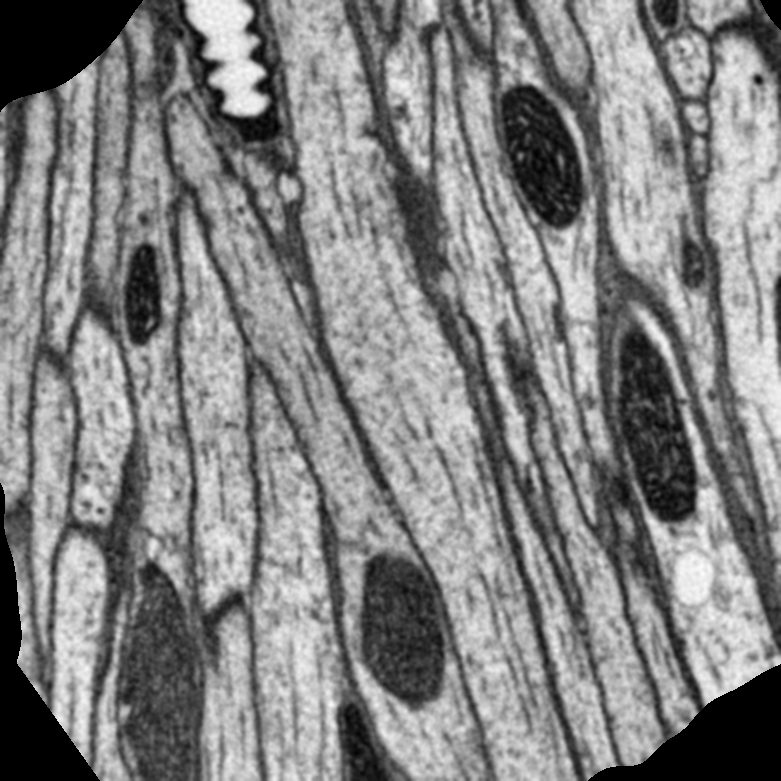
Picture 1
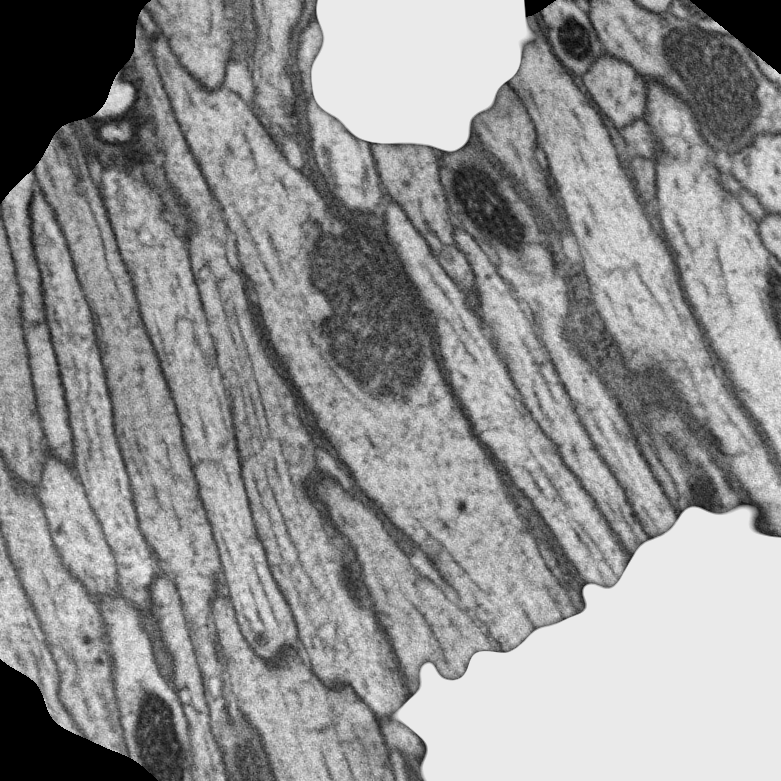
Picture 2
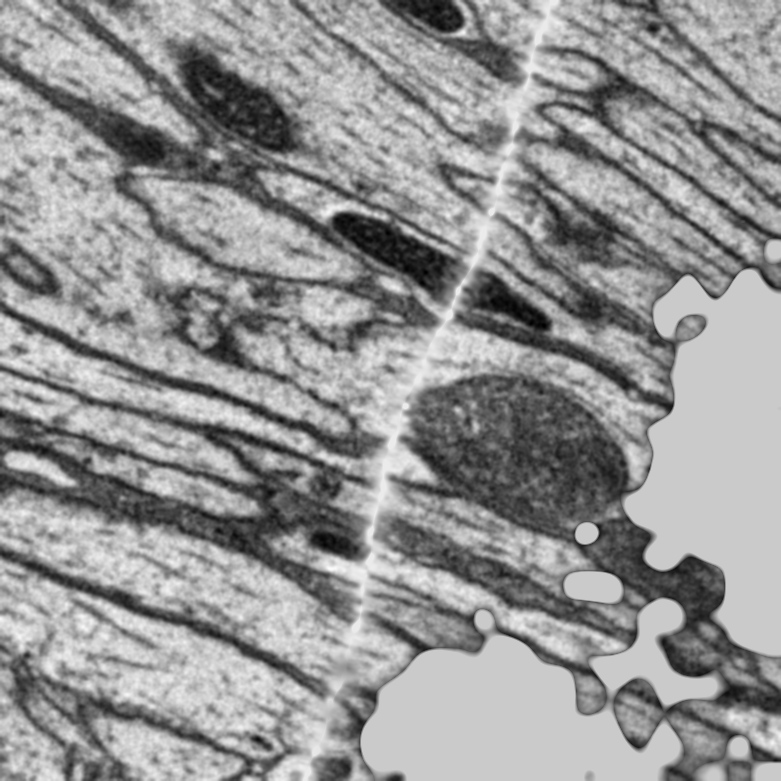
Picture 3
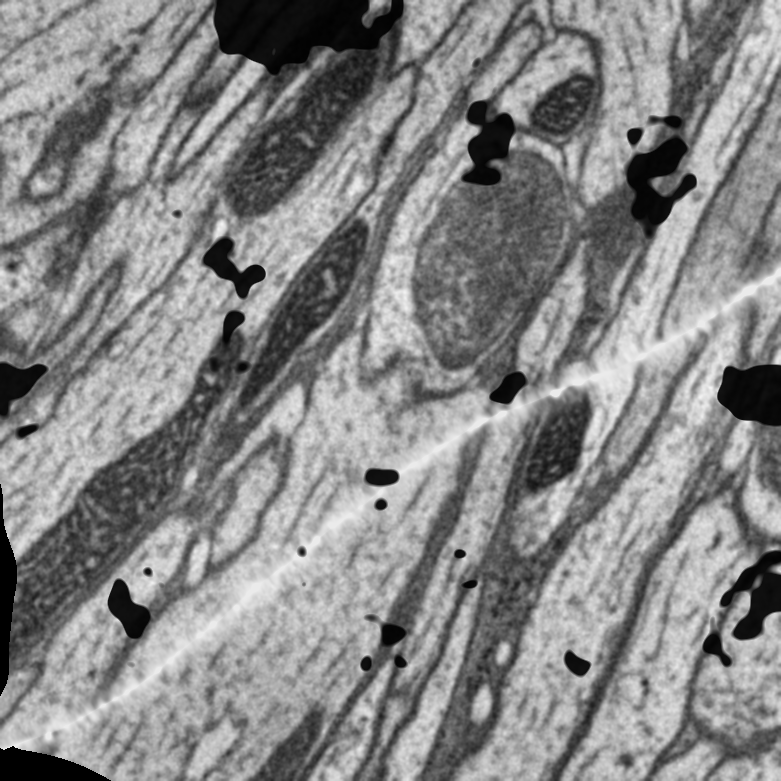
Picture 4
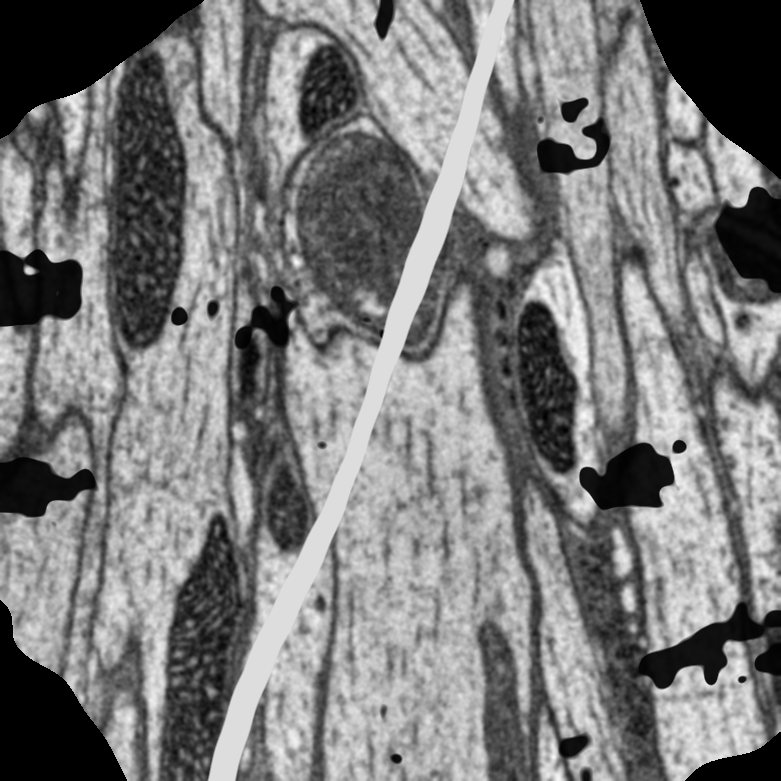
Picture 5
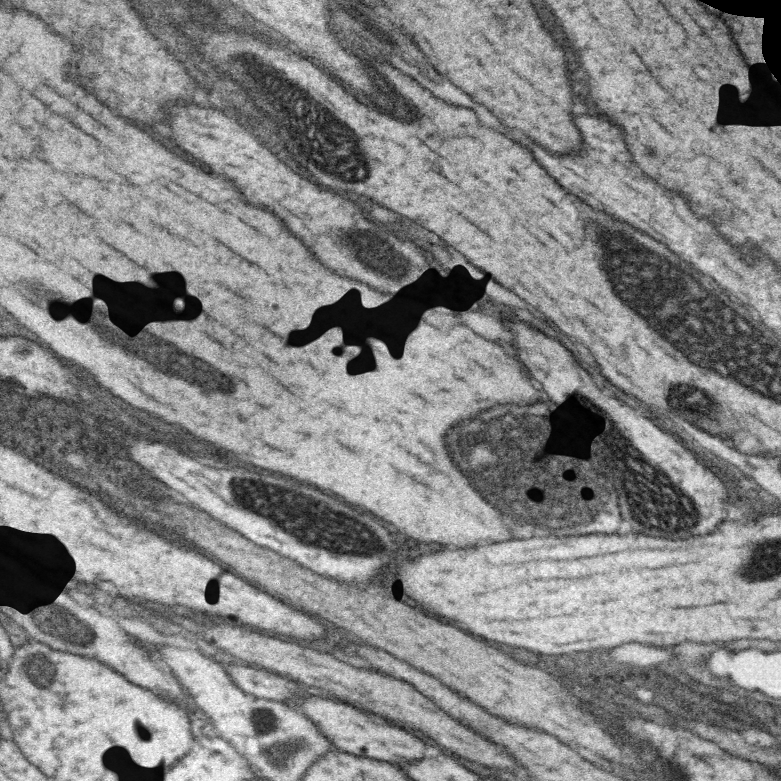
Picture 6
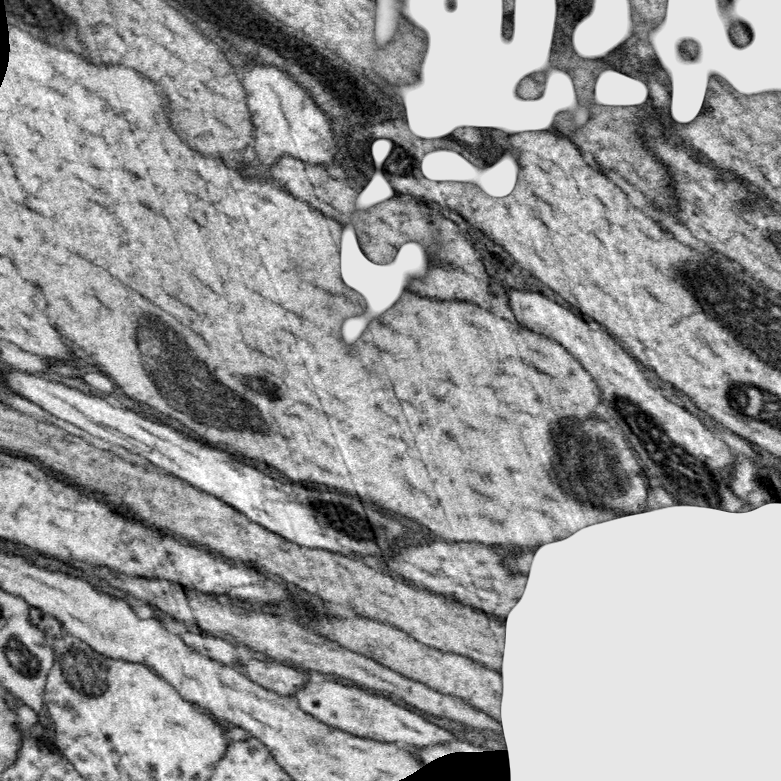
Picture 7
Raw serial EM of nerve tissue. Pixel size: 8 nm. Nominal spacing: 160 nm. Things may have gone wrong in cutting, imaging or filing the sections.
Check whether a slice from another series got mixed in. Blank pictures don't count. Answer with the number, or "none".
none

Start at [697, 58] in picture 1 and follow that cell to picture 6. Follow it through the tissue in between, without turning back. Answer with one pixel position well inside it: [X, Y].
[347, 728]

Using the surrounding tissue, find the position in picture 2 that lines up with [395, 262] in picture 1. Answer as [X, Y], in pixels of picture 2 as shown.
[374, 346]

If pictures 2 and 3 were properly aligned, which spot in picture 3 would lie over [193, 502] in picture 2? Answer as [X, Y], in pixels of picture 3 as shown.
[538, 185]

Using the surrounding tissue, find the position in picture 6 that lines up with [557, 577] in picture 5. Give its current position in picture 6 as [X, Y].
[145, 426]

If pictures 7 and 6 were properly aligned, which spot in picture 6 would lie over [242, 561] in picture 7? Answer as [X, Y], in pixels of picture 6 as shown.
[196, 558]

